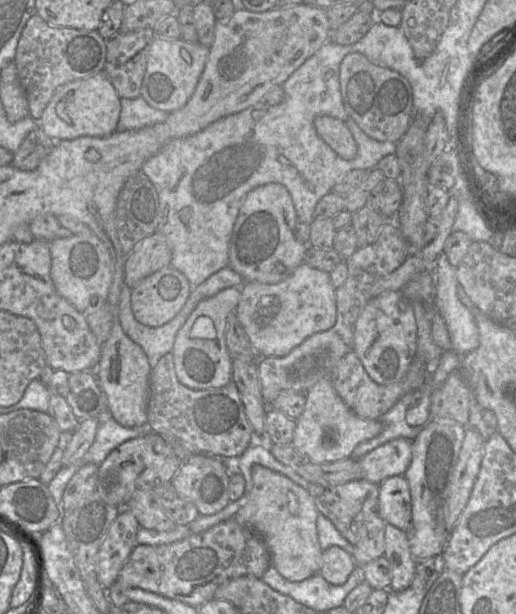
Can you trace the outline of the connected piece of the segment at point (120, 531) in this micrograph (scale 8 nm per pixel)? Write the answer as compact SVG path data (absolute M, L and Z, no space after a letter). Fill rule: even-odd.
M123 508L111 524L98 552L97 580L105 590L108 590L118 579L122 567L138 545L136 535L139 527L138 520L128 508Z

